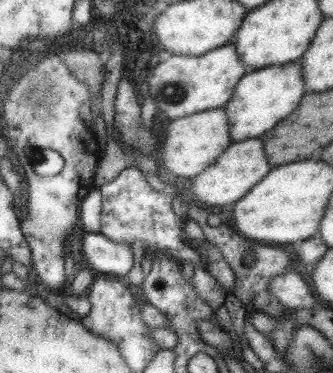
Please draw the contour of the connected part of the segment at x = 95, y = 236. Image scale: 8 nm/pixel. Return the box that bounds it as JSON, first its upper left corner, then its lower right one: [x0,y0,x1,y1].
[82,230,134,278]

